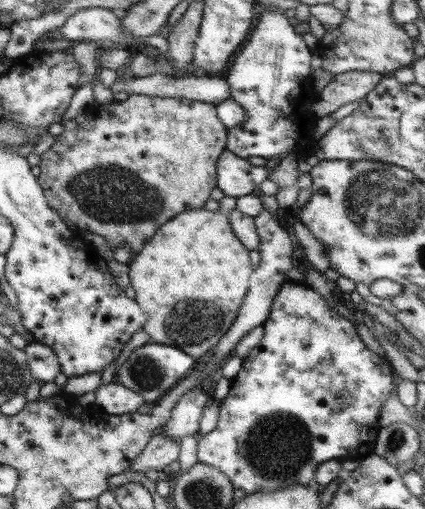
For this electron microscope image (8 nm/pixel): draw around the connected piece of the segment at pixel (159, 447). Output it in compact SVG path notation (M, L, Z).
M162 434L153 435L147 441L145 448L129 467L130 472L143 473L147 469L160 471L179 456L180 442L169 440Z

